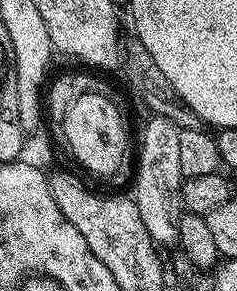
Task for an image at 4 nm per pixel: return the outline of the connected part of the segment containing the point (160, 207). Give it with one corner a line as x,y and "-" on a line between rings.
151,116
148,118
140,137
134,190
132,196
137,203
140,219
148,230
148,235
157,246
175,246
179,237
179,217
182,207
182,182
180,155
178,153
179,128
168,119

